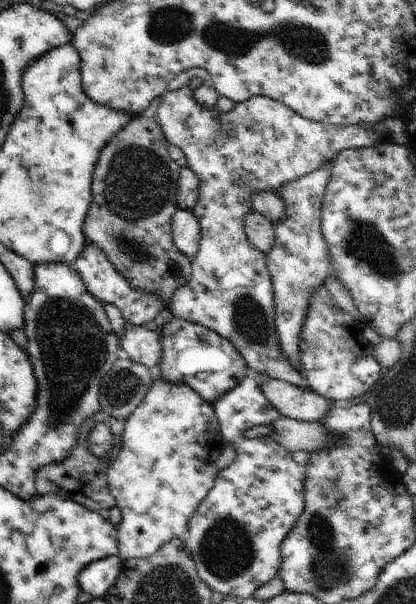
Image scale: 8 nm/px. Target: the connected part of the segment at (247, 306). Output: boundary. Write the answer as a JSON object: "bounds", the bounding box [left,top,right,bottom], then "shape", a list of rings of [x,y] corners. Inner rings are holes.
{"bounds":[155,87,394,389],"shape":[[[188,87],[163,94],[155,119],[157,125],[163,129],[169,144],[176,145],[185,153],[186,167],[189,167],[200,181],[199,201],[192,211],[199,220],[201,228],[199,251],[191,260],[191,279],[171,295],[166,308],[177,319],[207,327],[230,341],[247,362],[252,375],[263,375],[286,381],[299,389],[301,387],[309,389],[304,373],[291,367],[291,361],[287,361],[287,357],[283,357],[281,353],[274,319],[273,284],[266,257],[245,235],[245,219],[251,211],[254,211],[251,195],[261,189],[275,192],[275,189],[333,162],[336,155],[344,149],[375,147],[384,142],[394,143],[389,123],[383,121],[373,127],[361,127],[361,125],[343,127],[311,121],[295,113],[285,103],[267,96],[253,96],[224,113],[217,111],[217,108],[201,107],[193,99],[193,90]]]}

